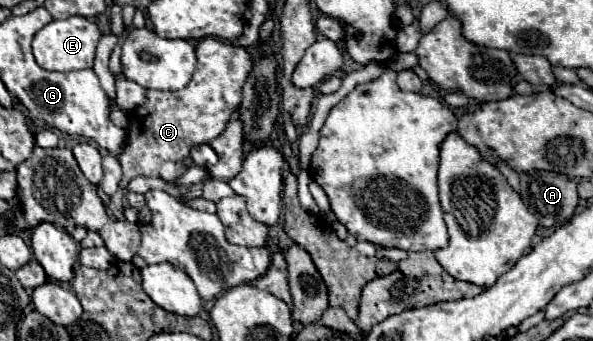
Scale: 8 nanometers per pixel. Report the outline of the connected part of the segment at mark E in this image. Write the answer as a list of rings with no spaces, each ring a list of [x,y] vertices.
[[[69,17],[69,19],[59,19],[51,21],[45,25],[33,39],[33,55],[35,61],[49,71],[79,71],[79,69],[89,69],[93,67],[95,59],[95,47],[101,39],[99,27],[85,19],[85,17]]]

